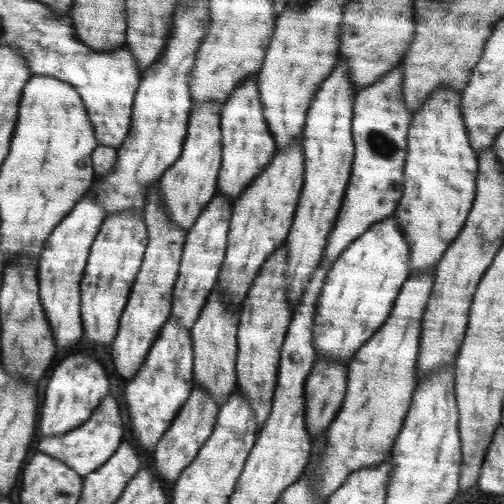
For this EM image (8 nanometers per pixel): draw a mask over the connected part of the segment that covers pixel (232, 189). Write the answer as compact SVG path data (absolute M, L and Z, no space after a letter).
M258 75L250 76L244 83L240 83L231 98L223 105L222 144L222 170L219 172L218 192L234 202L266 171L277 150L264 117Z

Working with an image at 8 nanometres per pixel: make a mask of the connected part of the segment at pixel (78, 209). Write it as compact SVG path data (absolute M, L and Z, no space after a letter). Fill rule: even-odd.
M90 188L76 203L71 214L68 214L51 232L43 254L40 254L38 260L40 300L44 300L44 308L48 308L48 320L52 320L52 328L56 328L56 344L60 344L60 350L81 342L83 318L80 318L82 288L80 280L83 280L82 276L86 274L91 248L106 217L104 205L99 204L98 197Z

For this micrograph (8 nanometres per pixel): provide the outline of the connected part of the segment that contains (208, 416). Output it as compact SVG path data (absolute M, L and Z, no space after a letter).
M194 386L194 390L190 391L190 396L180 407L176 417L172 419L170 427L166 429L164 435L160 438L158 446L152 452L152 458L156 458L154 460L156 475L160 476L164 483L168 483L168 486L174 486L183 471L194 462L204 443L214 434L218 416L219 404L212 399L211 393L200 386Z

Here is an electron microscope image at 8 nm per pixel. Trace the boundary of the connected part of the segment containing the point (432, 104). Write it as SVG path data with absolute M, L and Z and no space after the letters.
M440 87L440 90L436 90L416 112L416 120L411 123L411 131L408 132L410 154L404 172L406 189L394 215L398 217L399 224L406 233L406 240L411 245L411 275L437 266L448 247L456 240L456 234L460 234L472 203L475 202L478 158L475 149L471 147L467 123L463 119L462 99L463 91L456 91L452 87Z

